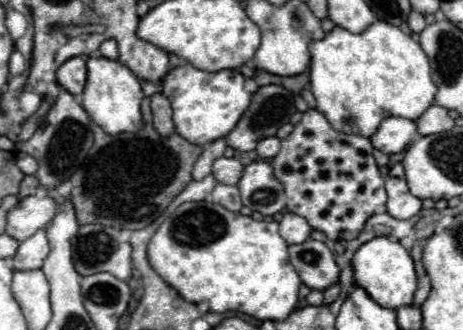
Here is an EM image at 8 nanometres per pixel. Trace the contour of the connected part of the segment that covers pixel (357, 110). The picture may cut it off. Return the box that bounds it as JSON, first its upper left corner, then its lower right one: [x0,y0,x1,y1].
[310,21,436,137]

